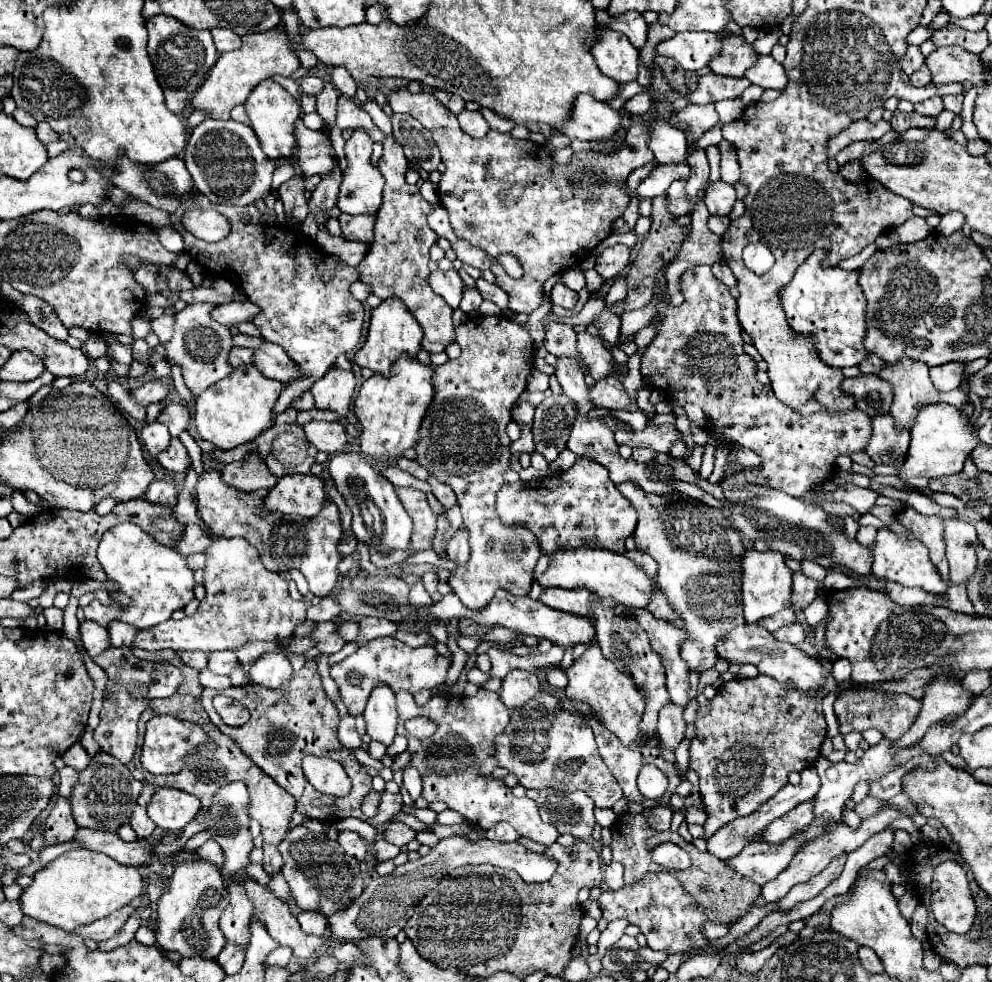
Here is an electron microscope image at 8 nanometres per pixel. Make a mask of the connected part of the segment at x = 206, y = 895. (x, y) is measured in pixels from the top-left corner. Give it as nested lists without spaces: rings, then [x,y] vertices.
[[[193,862],[179,864],[169,878],[167,892],[161,894],[157,906],[157,928],[155,938],[157,946],[163,952],[177,952],[181,956],[199,956],[207,960],[215,960],[221,948],[225,946],[225,938],[219,930],[219,916],[229,904],[229,894],[221,882],[221,874],[215,864],[209,862]]]

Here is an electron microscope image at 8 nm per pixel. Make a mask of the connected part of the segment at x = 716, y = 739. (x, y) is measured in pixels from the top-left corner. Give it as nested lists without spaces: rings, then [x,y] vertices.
[[[767,676],[751,680],[729,680],[717,688],[715,698],[709,702],[709,714],[695,720],[697,734],[689,746],[689,768],[699,776],[699,792],[707,806],[709,818],[703,824],[703,840],[709,840],[721,826],[735,818],[753,814],[761,804],[773,798],[781,786],[787,784],[789,772],[809,768],[821,754],[821,744],[827,736],[827,724],[821,702],[803,698],[799,690],[783,690]]]

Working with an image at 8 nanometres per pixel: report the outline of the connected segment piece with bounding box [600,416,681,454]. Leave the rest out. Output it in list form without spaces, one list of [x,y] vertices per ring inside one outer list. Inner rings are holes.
[[[600,417],[602,422],[609,428],[613,428],[613,433],[617,444],[629,444],[629,446],[645,446],[655,452],[669,452],[673,444],[681,442],[677,438],[677,428],[673,424],[663,424],[653,428],[653,432],[647,432],[647,427],[642,431],[632,428],[627,430],[627,425],[622,421],[608,417]]]

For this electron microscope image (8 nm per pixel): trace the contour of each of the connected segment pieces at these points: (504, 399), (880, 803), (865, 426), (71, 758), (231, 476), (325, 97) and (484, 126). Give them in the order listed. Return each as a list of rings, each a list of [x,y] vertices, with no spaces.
[[[475,316],[457,326],[455,332],[457,344],[461,346],[461,356],[435,368],[433,372],[435,398],[421,424],[421,440],[415,450],[417,462],[421,466],[427,466],[427,470],[441,482],[447,482],[457,494],[457,502],[463,512],[463,524],[469,530],[471,558],[467,566],[453,572],[449,584],[467,608],[481,610],[501,588],[515,596],[527,596],[533,584],[531,570],[541,556],[539,542],[535,534],[531,534],[531,530],[523,530],[521,526],[503,526],[503,522],[495,518],[495,492],[505,484],[503,472],[509,470],[511,458],[511,442],[505,434],[505,426],[511,422],[511,410],[519,396],[525,392],[525,382],[533,368],[533,338],[527,324],[517,324],[515,320],[509,320],[505,316]]]
[[[867,796],[867,798],[865,798],[861,804],[857,804],[853,810],[859,814],[861,820],[867,820],[867,818],[875,816],[883,806],[885,806],[885,800],[875,798],[875,796]]]
[[[693,266],[689,268],[681,280],[681,294],[683,304],[671,306],[667,292],[661,292],[657,296],[655,304],[655,318],[651,324],[657,324],[657,336],[653,338],[647,347],[641,362],[640,373],[647,384],[651,384],[657,390],[675,392],[669,394],[669,398],[677,402],[693,402],[697,404],[705,416],[707,416],[707,428],[711,434],[715,434],[715,440],[719,444],[731,446],[739,444],[743,448],[753,450],[761,458],[759,468],[745,468],[737,474],[731,474],[721,482],[723,496],[729,504],[745,504],[751,502],[751,496],[745,496],[745,486],[755,484],[761,488],[781,490],[789,496],[801,498],[807,490],[819,488],[825,482],[829,482],[835,474],[835,458],[839,454],[853,454],[857,450],[865,450],[871,438],[871,418],[863,414],[859,408],[847,410],[847,412],[821,412],[803,416],[795,412],[793,408],[779,402],[771,390],[771,386],[759,384],[757,380],[757,362],[743,350],[743,338],[741,338],[741,326],[737,320],[737,302],[731,296],[729,288],[721,284],[713,272],[711,266]]]
[[[77,742],[75,746],[71,746],[71,750],[67,750],[61,758],[63,758],[63,762],[65,762],[67,766],[75,768],[77,772],[85,770],[85,768],[89,766],[89,760],[91,760],[79,742]]]
[[[251,458],[247,466],[225,466],[221,470],[221,478],[225,484],[243,492],[255,492],[259,488],[271,490],[277,482],[273,474],[263,470],[263,462],[259,462],[259,458]]]
[[[325,84],[323,94],[319,94],[319,98],[317,98],[315,112],[323,118],[323,126],[325,128],[333,128],[335,126],[335,104],[337,104],[337,96],[339,96],[339,92],[331,84]]]
[[[463,110],[457,118],[459,118],[459,124],[461,124],[463,132],[469,134],[469,136],[473,136],[473,138],[483,138],[489,132],[489,124],[481,116],[481,112]]]

